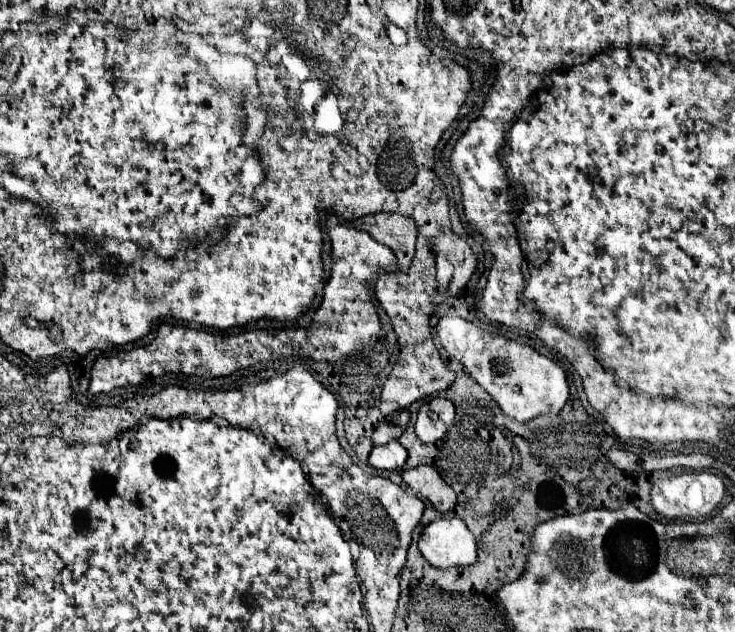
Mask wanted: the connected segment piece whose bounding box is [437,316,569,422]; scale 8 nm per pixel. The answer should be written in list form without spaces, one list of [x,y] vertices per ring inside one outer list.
[[[443,316],[439,320],[437,336],[441,346],[467,368],[467,372],[491,394],[507,416],[527,422],[543,414],[557,414],[565,406],[569,398],[565,372],[537,350],[515,340],[509,342],[503,336],[489,334],[475,324],[453,316]]]

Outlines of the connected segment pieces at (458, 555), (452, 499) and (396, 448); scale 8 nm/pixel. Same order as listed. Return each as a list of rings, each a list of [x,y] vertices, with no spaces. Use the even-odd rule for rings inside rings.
[[[457,516],[433,520],[419,538],[419,550],[435,568],[469,566],[477,560],[475,536]]]
[[[415,466],[409,470],[403,470],[403,482],[419,496],[427,498],[433,508],[441,514],[447,514],[455,508],[457,496],[453,488],[439,476],[439,472],[433,466]]]
[[[391,440],[383,446],[373,446],[369,454],[369,464],[377,470],[401,470],[407,460],[407,450],[397,442]]]

